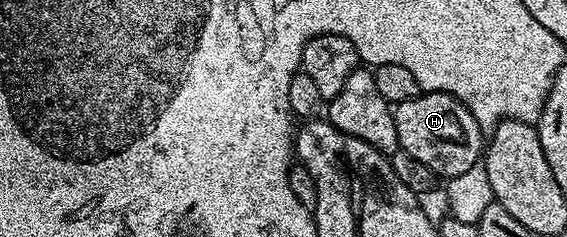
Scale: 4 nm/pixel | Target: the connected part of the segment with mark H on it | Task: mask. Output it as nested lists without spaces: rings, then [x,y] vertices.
[[[421,92],[414,99],[406,99],[402,104],[395,106],[394,127],[398,127],[398,143],[401,149],[405,149],[418,163],[426,163],[426,167],[434,170],[437,178],[447,179],[457,177],[466,171],[470,171],[475,165],[481,164],[482,154],[486,149],[486,133],[474,115],[468,110],[468,106],[462,104],[456,97],[449,93]]]

